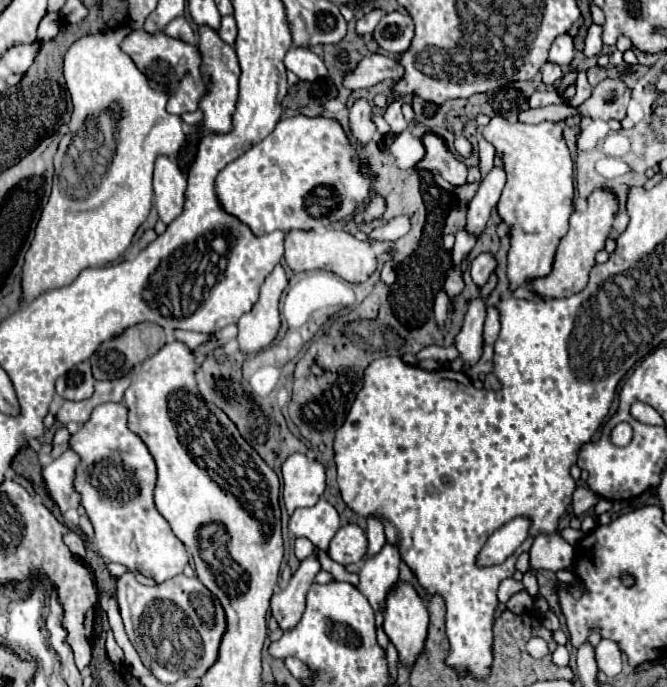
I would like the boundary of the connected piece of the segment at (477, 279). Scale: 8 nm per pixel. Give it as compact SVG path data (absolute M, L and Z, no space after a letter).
M481 253L479 257L475 257L471 261L471 277L473 277L473 283L477 287L483 287L487 283L487 277L491 275L491 271L497 267L497 259L491 255L491 253Z

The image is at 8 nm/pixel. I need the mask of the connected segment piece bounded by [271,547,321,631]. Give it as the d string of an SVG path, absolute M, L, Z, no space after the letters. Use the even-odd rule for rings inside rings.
M315 547L313 555L309 555L301 561L301 565L293 573L289 585L283 591L275 593L271 599L271 615L277 619L277 623L283 631L293 629L305 611L305 595L307 595L309 587L313 585L315 575L321 571L321 563L317 561L317 551L319 549Z

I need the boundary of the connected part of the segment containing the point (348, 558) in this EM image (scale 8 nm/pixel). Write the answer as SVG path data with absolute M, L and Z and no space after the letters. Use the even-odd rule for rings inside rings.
M357 525L341 527L329 545L331 559L341 565L359 563L365 557L365 553L367 553L367 537L365 531Z

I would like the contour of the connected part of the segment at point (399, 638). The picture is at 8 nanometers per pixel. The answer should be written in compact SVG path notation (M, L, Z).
M397 581L393 585L393 589L389 591L389 595L385 599L383 617L385 617L383 629L385 629L387 637L393 641L393 645L397 647L399 659L405 665L413 665L413 661L419 657L419 653L421 653L421 649L425 645L429 625L429 613L426 606L423 605L423 599L417 595L417 591L415 591L415 587L411 583Z

